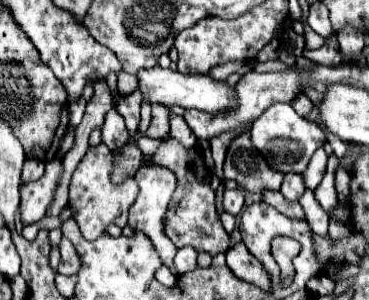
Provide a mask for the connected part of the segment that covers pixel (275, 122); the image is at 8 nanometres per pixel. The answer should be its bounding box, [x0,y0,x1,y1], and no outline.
[250,102,326,174]

